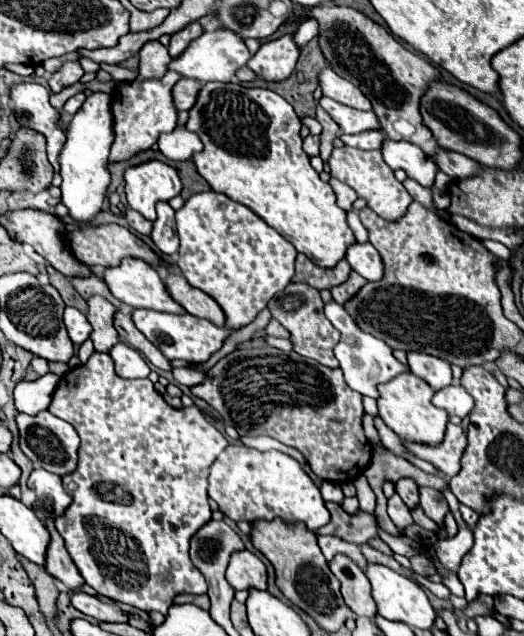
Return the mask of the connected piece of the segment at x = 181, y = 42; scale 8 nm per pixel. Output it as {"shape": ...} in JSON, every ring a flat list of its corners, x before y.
{"shape":[[193,22,193,24,187,26,183,32,173,34,173,36,171,36,171,44,169,44,169,56,171,56,171,58,181,56,181,52,185,52,185,48,187,48,197,36,201,36,201,32,203,32,201,24,199,24,199,22]]}

